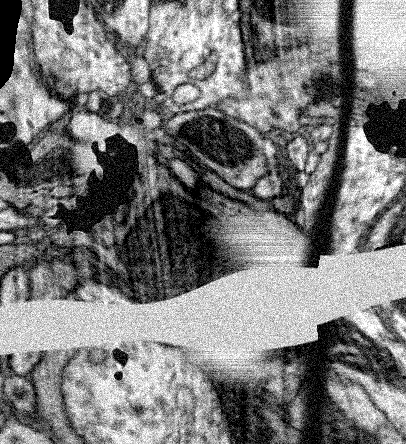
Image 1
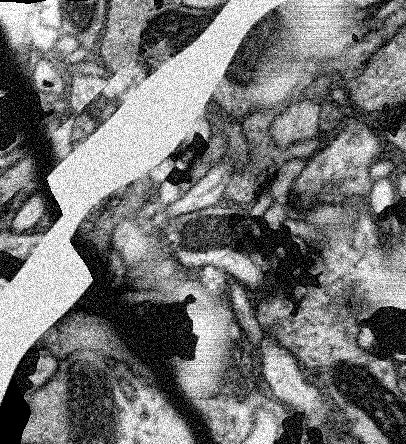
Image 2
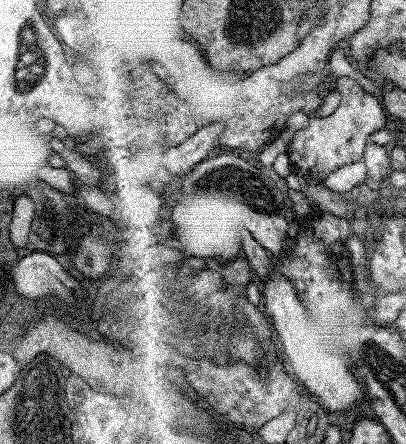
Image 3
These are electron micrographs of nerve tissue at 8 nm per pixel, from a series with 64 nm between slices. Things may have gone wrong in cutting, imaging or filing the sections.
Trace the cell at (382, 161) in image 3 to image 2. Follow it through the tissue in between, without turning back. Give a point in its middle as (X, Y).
(382, 198)

